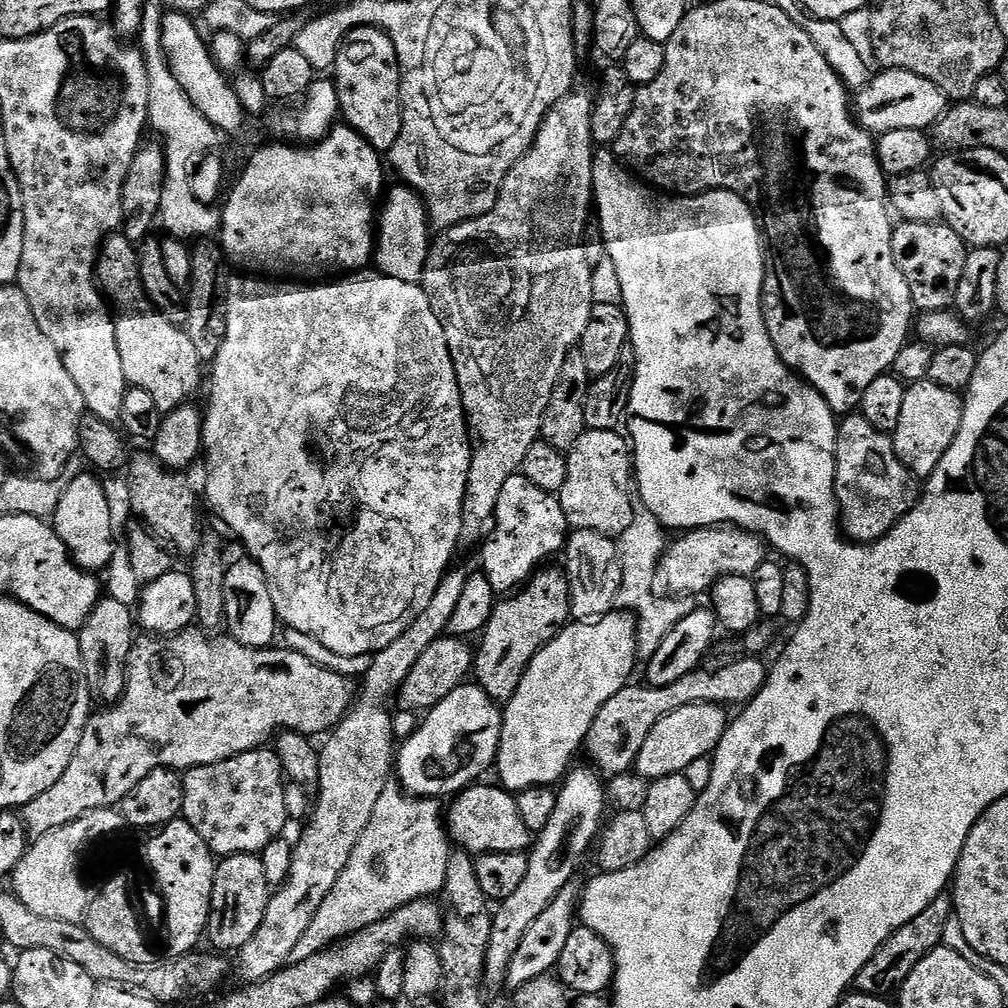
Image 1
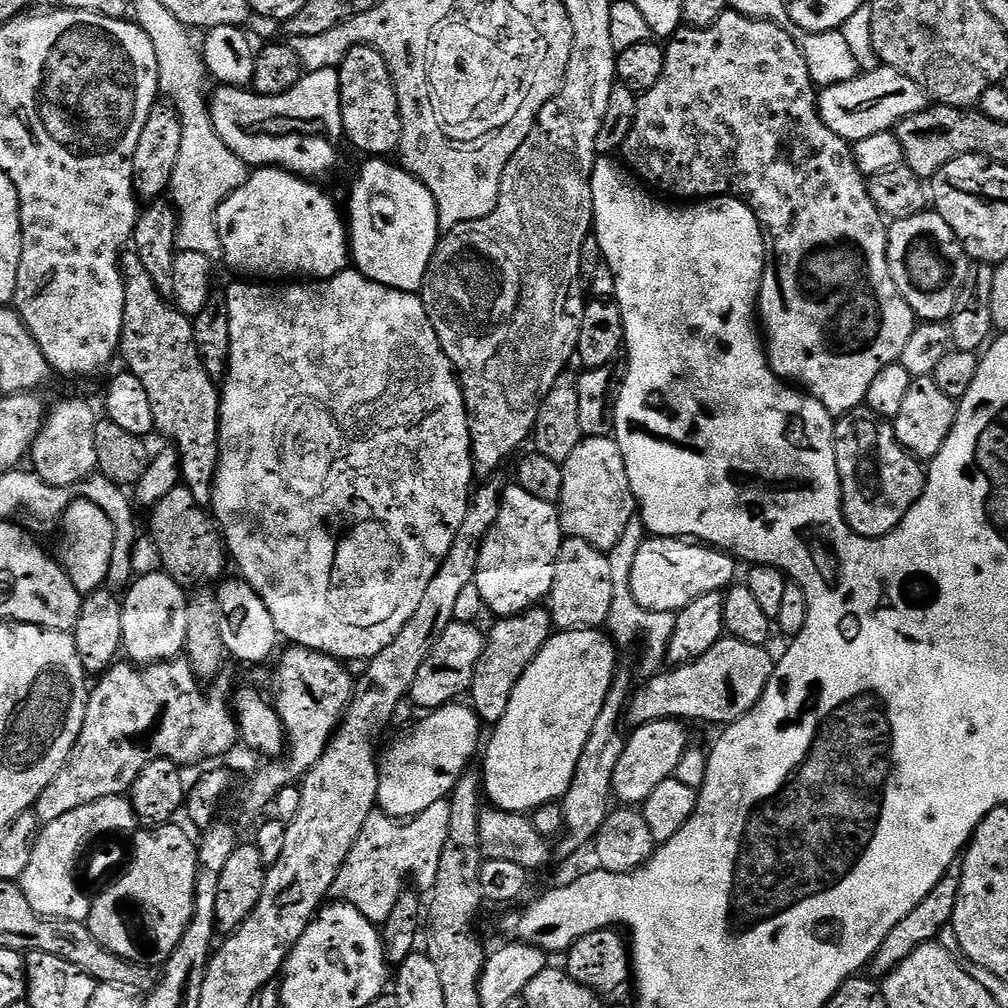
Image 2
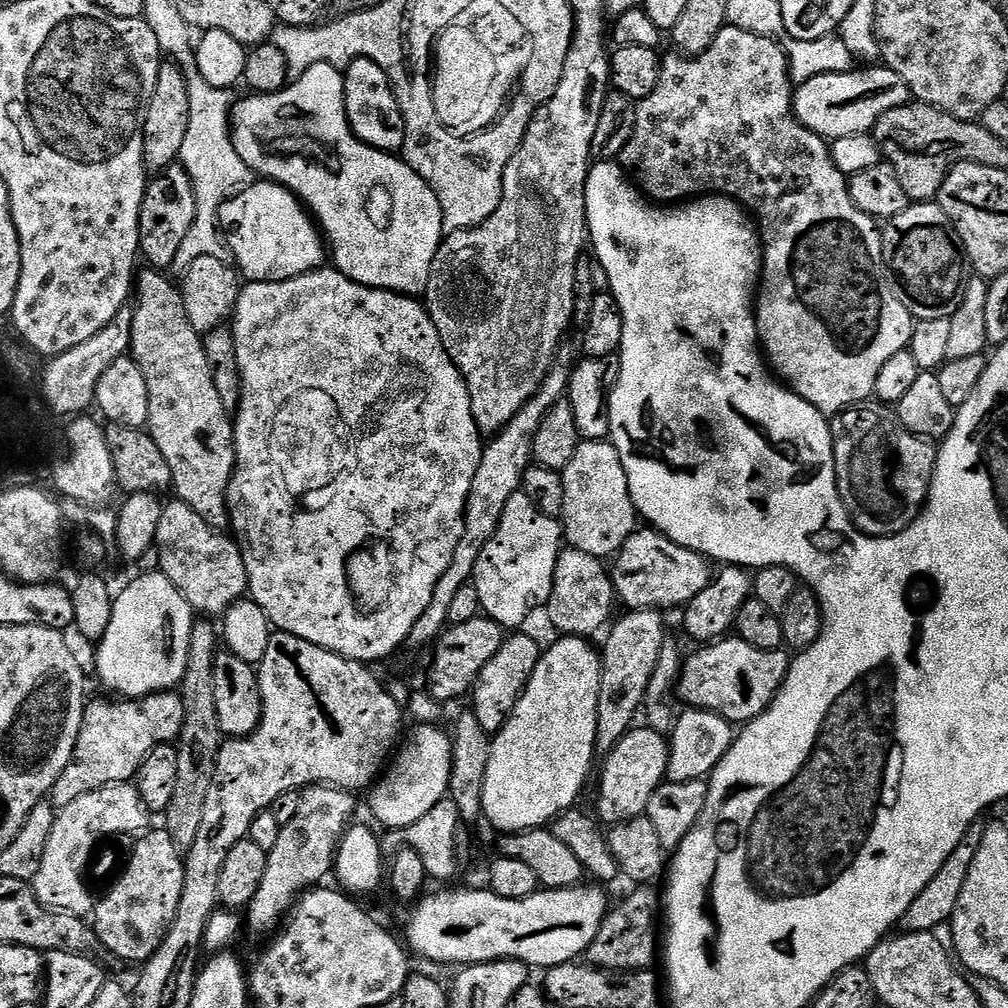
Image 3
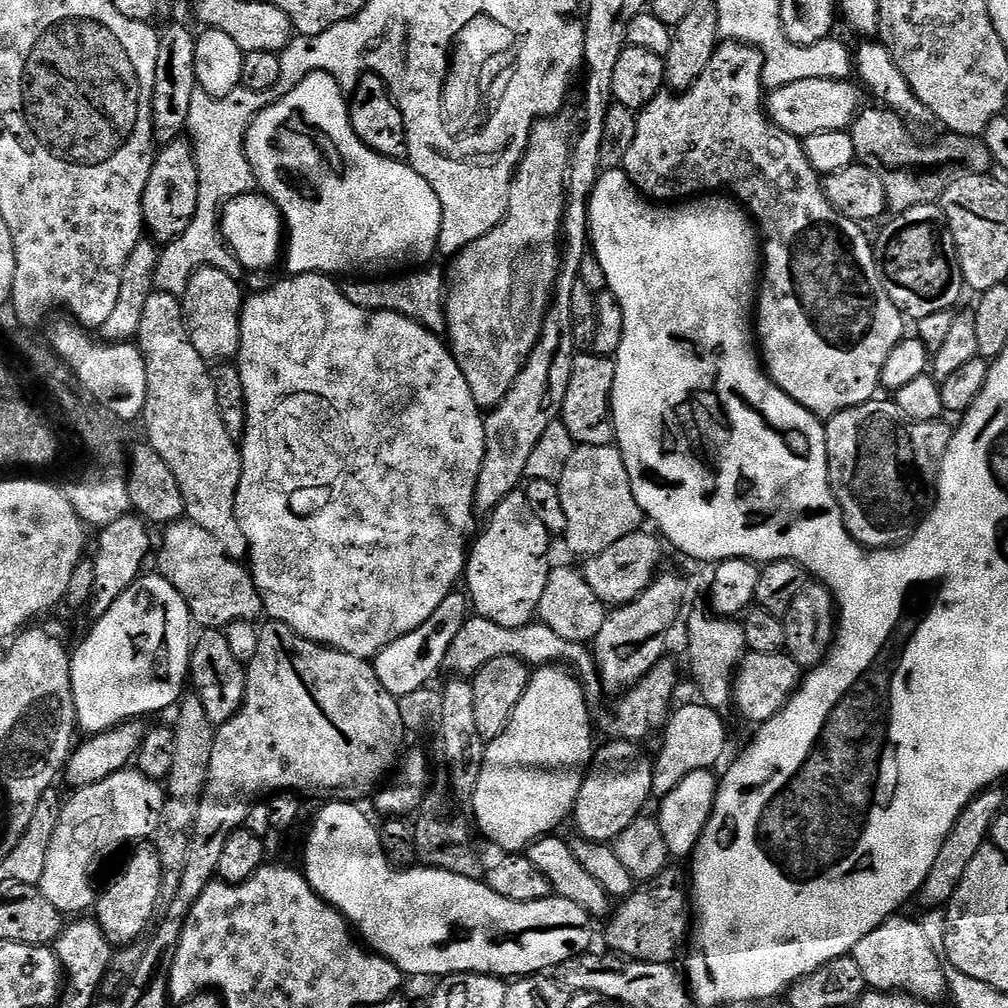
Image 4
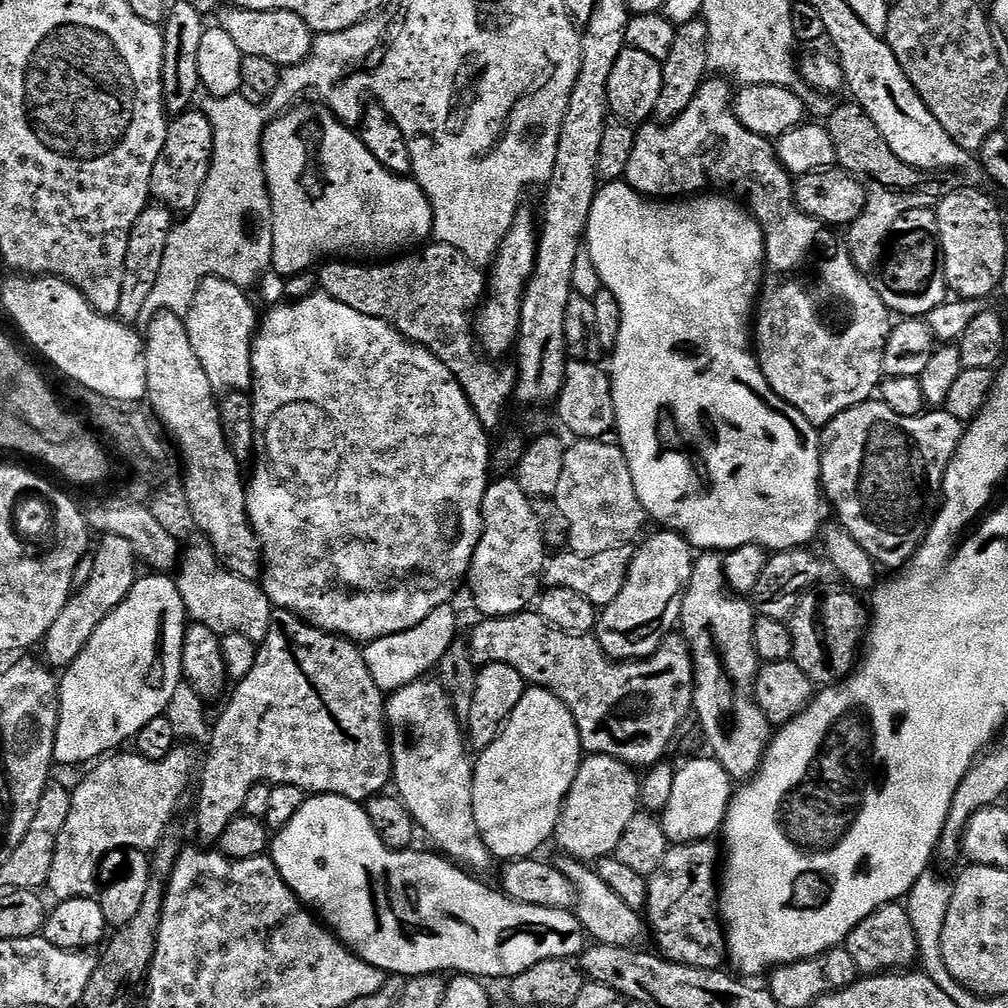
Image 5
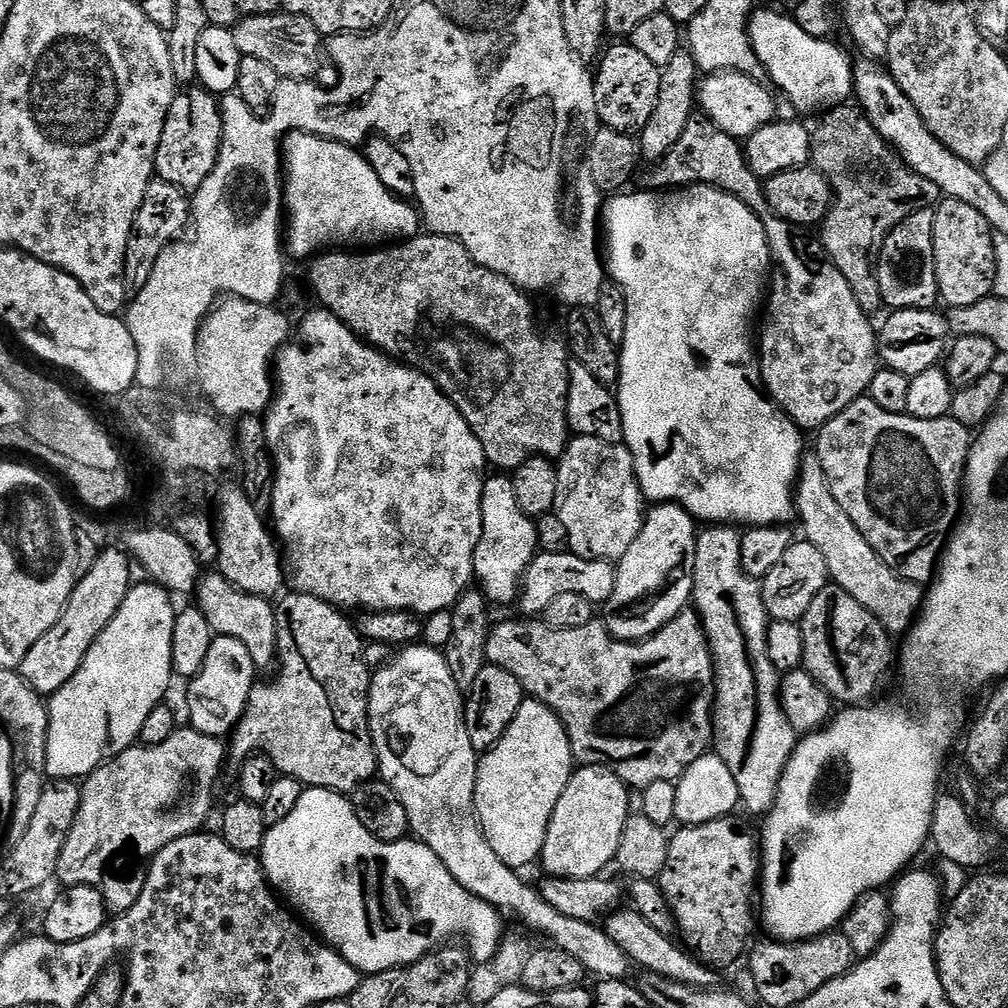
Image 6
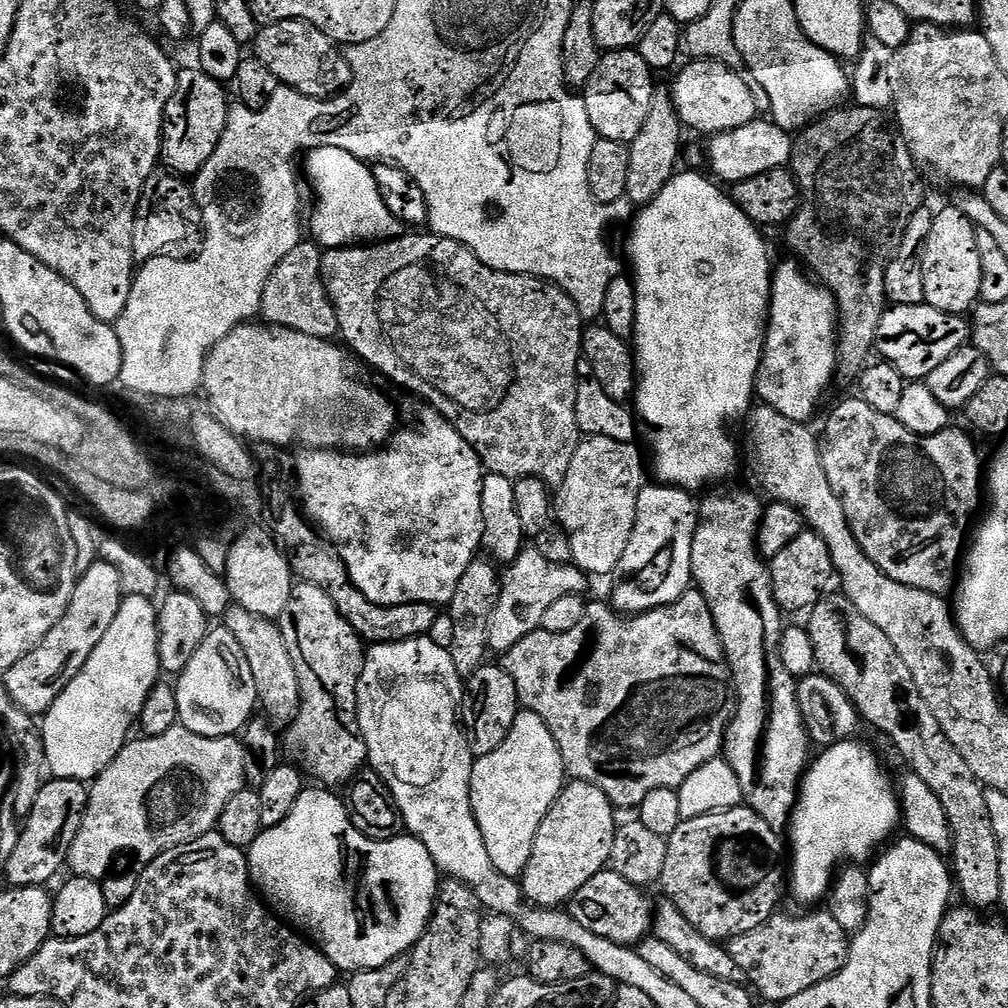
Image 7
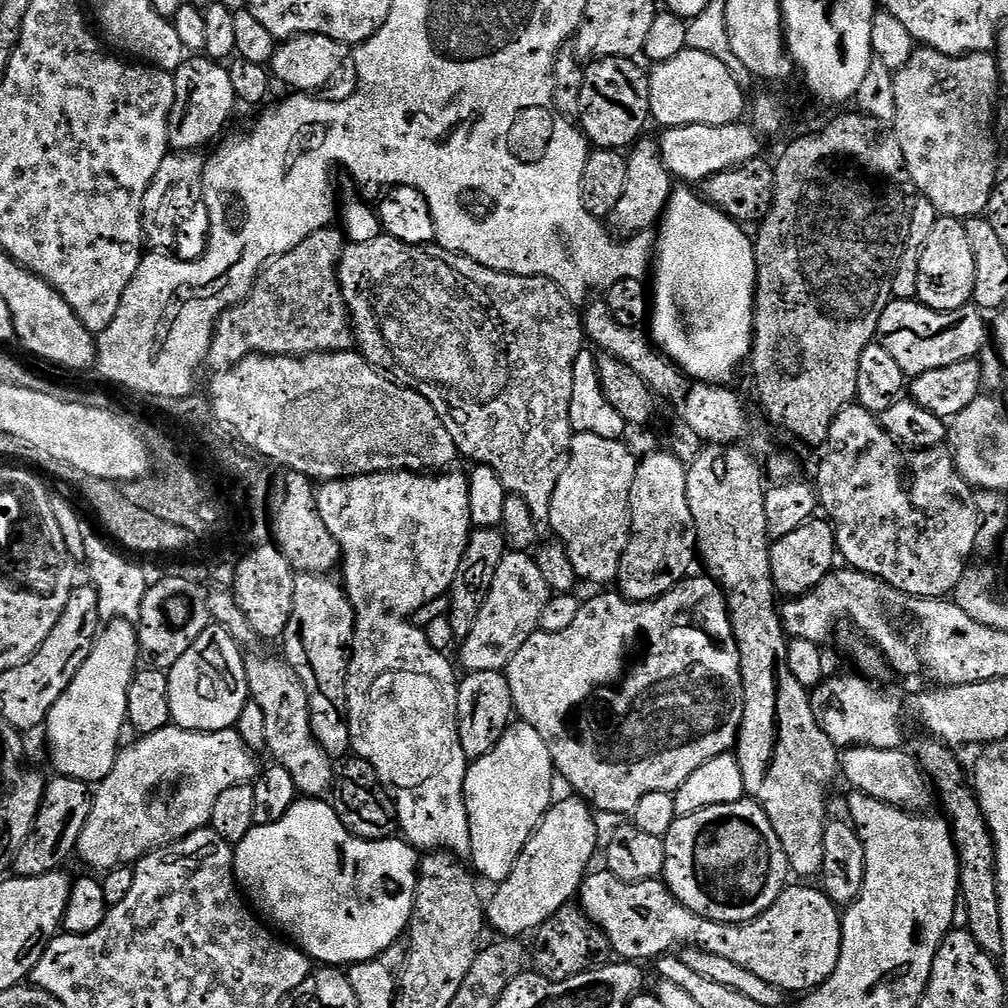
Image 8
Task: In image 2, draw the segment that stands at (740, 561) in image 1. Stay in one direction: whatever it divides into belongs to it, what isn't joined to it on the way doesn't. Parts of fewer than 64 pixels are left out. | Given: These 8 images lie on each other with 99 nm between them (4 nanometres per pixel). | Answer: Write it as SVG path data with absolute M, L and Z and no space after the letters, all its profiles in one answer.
M652 536L646 538L638 548L634 557L633 569L630 570L630 588L632 596L639 606L646 611L668 611L678 613L694 598L702 598L702 594L711 592L723 593L733 587L736 576L737 557L723 548L713 548L711 544L693 542L688 538L677 538L675 536Z

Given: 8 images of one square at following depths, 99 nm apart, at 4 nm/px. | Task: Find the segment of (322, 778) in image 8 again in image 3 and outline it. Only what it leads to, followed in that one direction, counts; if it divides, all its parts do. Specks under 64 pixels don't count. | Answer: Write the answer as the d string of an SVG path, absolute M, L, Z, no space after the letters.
M172 498L165 503L162 519L158 521L158 534L154 546L158 550L160 571L166 578L170 578L178 594L186 598L193 613L203 614L208 618L220 618L230 606L234 606L249 595L246 562L235 539L227 531L212 528L210 522L205 522L199 514L194 514L194 510L186 506L186 502Z

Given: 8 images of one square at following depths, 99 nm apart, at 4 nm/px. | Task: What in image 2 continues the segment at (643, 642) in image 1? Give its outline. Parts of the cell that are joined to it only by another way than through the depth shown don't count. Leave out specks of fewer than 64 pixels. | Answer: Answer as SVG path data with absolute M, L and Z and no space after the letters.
M637 514L632 516L630 523L626 526L626 531L619 538L612 549L609 549L608 561L610 562L610 572L613 575L614 598L610 602L610 611L607 615L607 622L604 625L608 634L613 639L632 640L639 635L644 638L644 652L642 654L642 664L648 670L657 669L665 661L669 640L673 636L676 613L668 611L646 611L632 596L630 588L630 570L633 569L634 557L638 548L646 539L648 534L644 525L644 520Z

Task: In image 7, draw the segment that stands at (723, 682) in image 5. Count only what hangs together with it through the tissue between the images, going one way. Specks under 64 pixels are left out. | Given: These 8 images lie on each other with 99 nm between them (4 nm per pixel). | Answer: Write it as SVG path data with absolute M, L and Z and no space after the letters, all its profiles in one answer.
M724 490L713 491L716 492L713 496L708 496L704 501L702 499L699 501L698 519L694 530L694 546L690 550L690 566L692 567L692 579L695 587L704 595L706 602L710 606L710 614L714 618L714 626L718 630L724 653L728 659L728 669L732 672L735 704L732 721L728 723L728 733L724 736L722 756L723 759L727 760L730 770L734 770L734 774L738 778L738 786L742 786L744 804L752 808L758 814L758 818L762 818L766 822L766 826L770 826L776 833L780 834L783 833L783 828L785 831L789 827L792 811L796 809L796 797L800 795L800 781L804 779L804 773L810 763L810 755L808 756L808 748L810 749L808 728L804 725L804 719L798 710L797 677L792 676L790 670L786 670L786 665L782 663L782 650L780 647L782 646L782 634L786 627L785 617L782 615L780 607L776 605L769 565L756 548L756 535L760 529L760 514L762 511L761 497L759 495L756 497L752 492L720 491Z

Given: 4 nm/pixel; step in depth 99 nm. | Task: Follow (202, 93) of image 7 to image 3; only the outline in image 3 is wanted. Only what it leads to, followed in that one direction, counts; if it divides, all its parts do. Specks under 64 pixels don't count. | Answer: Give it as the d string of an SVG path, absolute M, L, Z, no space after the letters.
M179 162L166 166L166 170L155 173L147 181L144 190L142 210L138 214L140 256L148 259L147 263L157 270L171 269L178 249L195 221L196 195L190 174Z

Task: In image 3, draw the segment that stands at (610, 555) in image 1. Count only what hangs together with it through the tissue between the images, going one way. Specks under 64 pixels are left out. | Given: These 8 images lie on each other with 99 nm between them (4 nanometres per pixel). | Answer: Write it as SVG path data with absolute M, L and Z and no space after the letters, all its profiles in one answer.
M565 547L561 551L554 566L554 586L546 605L548 620L560 634L592 638L600 627L603 629L613 619L612 603L615 605L618 597L609 569L604 569L604 564L601 557L582 554L577 548Z

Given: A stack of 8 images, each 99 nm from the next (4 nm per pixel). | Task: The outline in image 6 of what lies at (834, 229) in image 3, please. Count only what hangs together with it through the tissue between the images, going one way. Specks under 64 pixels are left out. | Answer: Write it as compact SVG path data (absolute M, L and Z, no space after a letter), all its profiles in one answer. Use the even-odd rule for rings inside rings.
M707 118L692 119L686 130L682 130L682 138L674 142L674 146L662 159L655 161L653 168L656 169L648 176L649 189L671 190L694 184L710 184L713 188L721 188L723 192L737 196L757 214L769 211L761 177L750 170L741 141L718 130L718 126L714 126ZM771 214L763 217L764 233L774 271L770 276L770 295L766 300L768 313L764 329L758 332L758 359L762 387L773 402L785 412L801 430L819 430L846 406L867 393L878 370L878 332L870 321L869 313L854 298L850 282L842 278L842 270L834 266L822 251L819 239L807 240L801 229Z

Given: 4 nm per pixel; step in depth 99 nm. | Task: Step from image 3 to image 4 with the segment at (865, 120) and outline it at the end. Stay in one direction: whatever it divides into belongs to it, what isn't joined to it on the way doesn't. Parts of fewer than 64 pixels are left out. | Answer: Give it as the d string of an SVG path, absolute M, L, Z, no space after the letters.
M806 78L790 80L776 86L766 96L766 111L769 120L791 136L813 136L819 132L851 129L857 112L861 111L859 83L852 80L823 80L822 78Z

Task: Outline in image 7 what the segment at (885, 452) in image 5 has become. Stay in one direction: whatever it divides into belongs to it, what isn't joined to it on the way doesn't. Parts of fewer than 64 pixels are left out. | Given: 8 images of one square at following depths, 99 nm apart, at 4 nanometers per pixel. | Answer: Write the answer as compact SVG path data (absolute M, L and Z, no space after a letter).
M853 398L853 400L842 401L829 414L828 421L824 424L822 462L826 470L826 478L830 478L830 490L834 490L838 502L842 502L842 510L846 510L850 530L854 534L854 538L858 538L858 546L862 546L866 558L870 558L870 562L874 562L874 566L878 566L878 570L890 574L890 578L894 578L894 582L902 582L902 586L914 586L918 590L926 590L939 596L951 593L957 583L958 569L961 567L962 557L966 552L966 541L969 539L970 529L973 527L972 515L980 508L980 496L982 500L982 464L980 468L980 456L976 453L975 442L962 429L955 428L955 426L943 428L940 432L929 436L919 436L906 430L906 426L902 426L902 422L898 422L895 416L878 414L878 410L874 410L874 406L870 406L865 400Z

